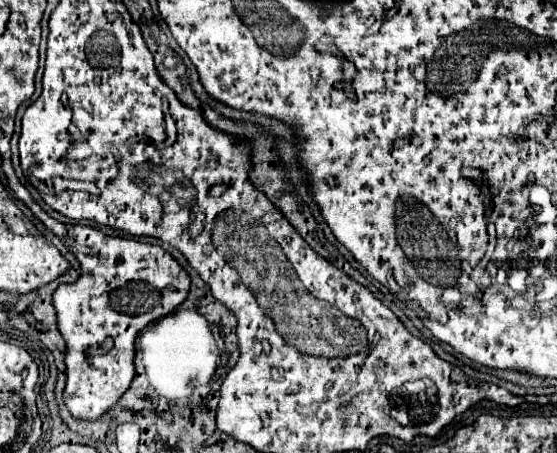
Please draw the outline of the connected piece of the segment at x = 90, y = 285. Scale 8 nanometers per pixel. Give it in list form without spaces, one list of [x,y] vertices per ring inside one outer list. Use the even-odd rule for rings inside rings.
[[[26,187],[18,189],[18,193],[22,193],[22,203],[32,211],[32,215],[54,235],[74,235],[78,239],[76,257],[84,273],[74,285],[60,285],[56,289],[54,307],[58,313],[58,327],[68,345],[68,381],[64,401],[74,417],[96,421],[118,403],[132,383],[136,335],[146,325],[176,311],[176,307],[186,301],[190,275],[158,245],[124,237],[108,237],[98,229],[82,225],[64,225],[42,211]],[[128,281],[132,281],[132,289],[122,289]]]

